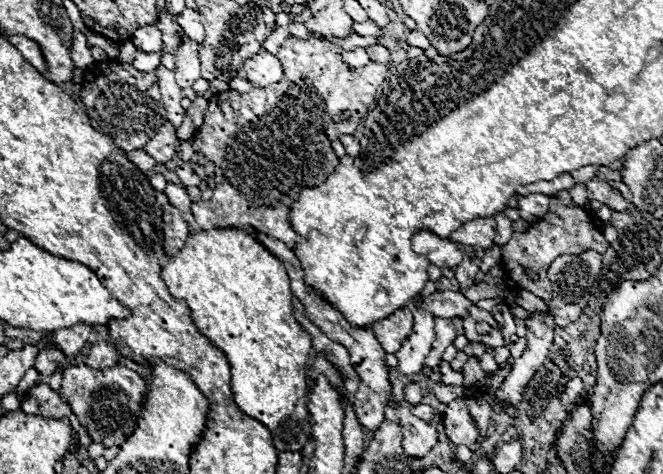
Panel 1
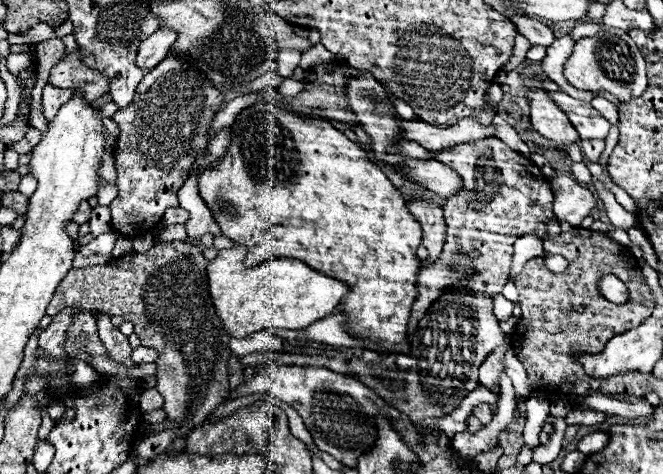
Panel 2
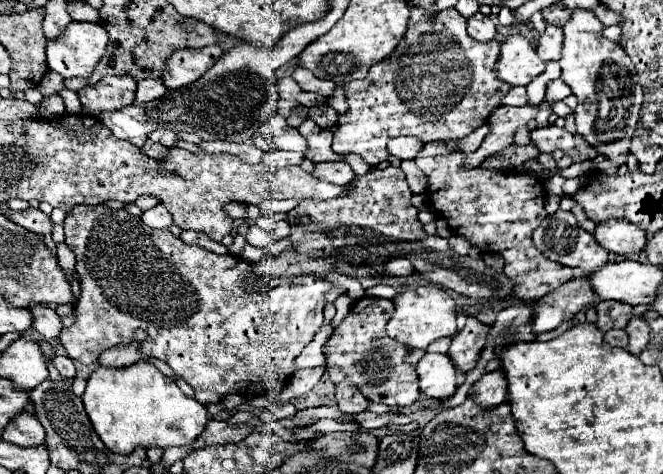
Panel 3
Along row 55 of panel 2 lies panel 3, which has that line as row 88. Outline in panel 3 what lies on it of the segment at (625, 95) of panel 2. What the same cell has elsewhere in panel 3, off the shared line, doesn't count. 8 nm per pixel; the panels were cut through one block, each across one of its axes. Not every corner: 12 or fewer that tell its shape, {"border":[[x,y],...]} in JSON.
{"border":[[592,10],[564,24],[578,134],[626,164],[642,88]]}

